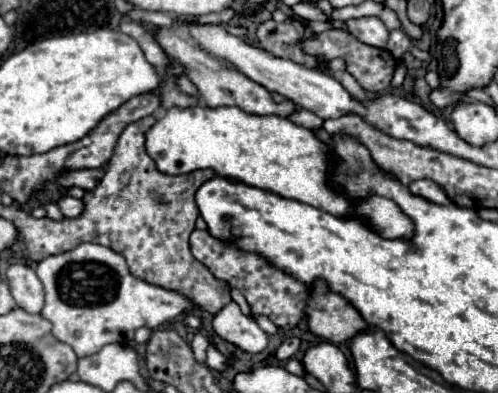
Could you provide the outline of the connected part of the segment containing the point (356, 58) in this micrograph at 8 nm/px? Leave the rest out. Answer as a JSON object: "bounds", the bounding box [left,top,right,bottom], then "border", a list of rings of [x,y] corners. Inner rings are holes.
{"bounds":[306,28,396,92],"border":[[[332,28],[322,34],[316,34],[314,38],[308,38],[306,50],[310,50],[310,54],[322,54],[324,58],[344,58],[350,74],[368,92],[384,92],[390,86],[390,80],[392,80],[392,74],[396,68],[396,60],[388,50],[368,46],[368,44],[360,42],[358,38],[354,38],[348,30],[340,30],[340,28]]]}

